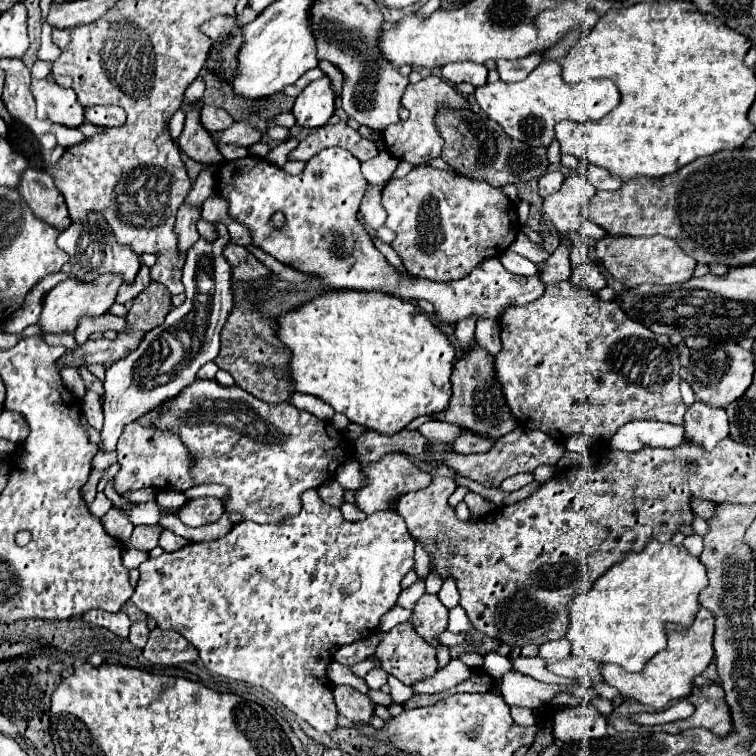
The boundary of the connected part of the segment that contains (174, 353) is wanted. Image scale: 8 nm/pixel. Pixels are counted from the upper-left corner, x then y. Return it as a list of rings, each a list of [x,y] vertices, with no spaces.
[[[216,224],[220,238],[212,244],[208,244],[204,238],[200,238],[186,254],[186,264],[184,264],[184,294],[186,294],[186,302],[174,310],[170,310],[170,314],[166,316],[164,324],[160,324],[160,328],[152,328],[152,332],[148,332],[148,336],[144,336],[144,340],[140,342],[140,346],[130,352],[126,358],[114,362],[108,372],[106,372],[106,382],[104,382],[104,426],[100,430],[100,452],[114,452],[116,450],[116,442],[118,436],[122,434],[122,428],[128,422],[134,422],[136,418],[140,418],[144,412],[152,410],[154,406],[158,406],[160,402],[176,396],[184,386],[192,384],[198,370],[210,362],[216,360],[218,352],[220,352],[220,332],[228,320],[228,314],[232,312],[232,274],[230,274],[230,266],[222,256],[222,248],[224,244],[230,240],[228,230],[224,224]]]

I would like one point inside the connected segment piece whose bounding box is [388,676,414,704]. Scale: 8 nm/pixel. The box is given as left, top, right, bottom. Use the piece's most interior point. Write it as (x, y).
(400, 693)

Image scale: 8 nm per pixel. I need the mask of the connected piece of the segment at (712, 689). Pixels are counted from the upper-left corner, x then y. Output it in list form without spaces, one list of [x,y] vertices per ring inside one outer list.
[[[706,684],[702,688],[692,688],[686,698],[696,706],[696,712],[686,720],[676,720],[668,724],[668,734],[678,734],[688,728],[708,728],[718,736],[726,736],[732,730],[730,710],[724,702],[724,690],[720,684]]]

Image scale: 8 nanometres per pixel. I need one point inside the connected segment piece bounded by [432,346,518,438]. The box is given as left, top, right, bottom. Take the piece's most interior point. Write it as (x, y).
(477, 403)

